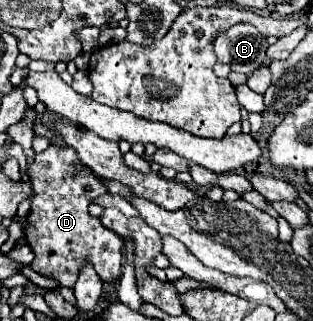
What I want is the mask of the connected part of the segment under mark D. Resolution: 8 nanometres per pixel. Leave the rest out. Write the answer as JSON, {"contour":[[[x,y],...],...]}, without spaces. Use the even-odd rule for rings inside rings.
{"contour":[[[49,147],[47,151],[35,155],[33,163],[27,167],[27,175],[35,191],[35,197],[31,201],[31,211],[23,225],[25,241],[35,253],[35,261],[31,263],[31,267],[41,275],[59,281],[63,287],[73,287],[83,259],[89,257],[97,275],[103,281],[115,281],[121,277],[123,241],[119,235],[113,235],[113,231],[101,227],[97,217],[91,217],[87,213],[91,199],[106,194],[107,188],[87,167],[83,167],[85,171],[81,175],[63,173],[61,183],[57,181],[57,185],[53,187],[53,169],[61,167],[63,153],[75,153],[75,151],[71,147],[65,149]]]}

